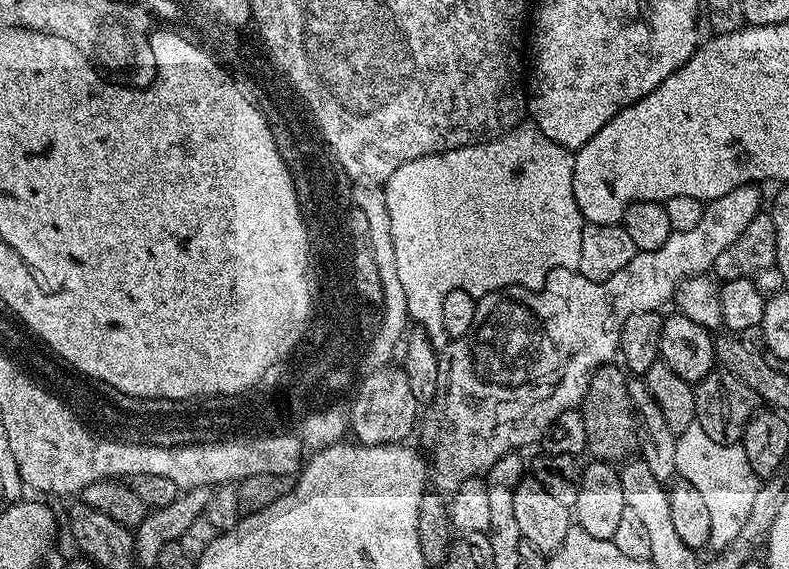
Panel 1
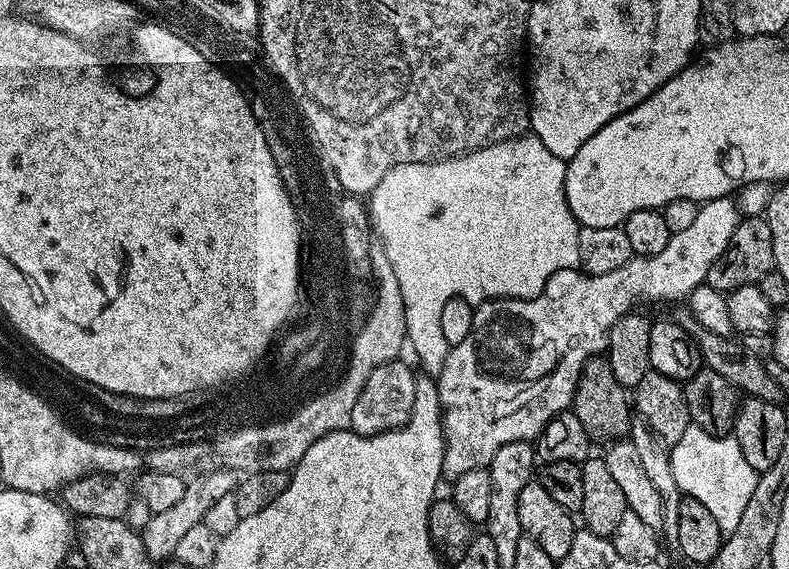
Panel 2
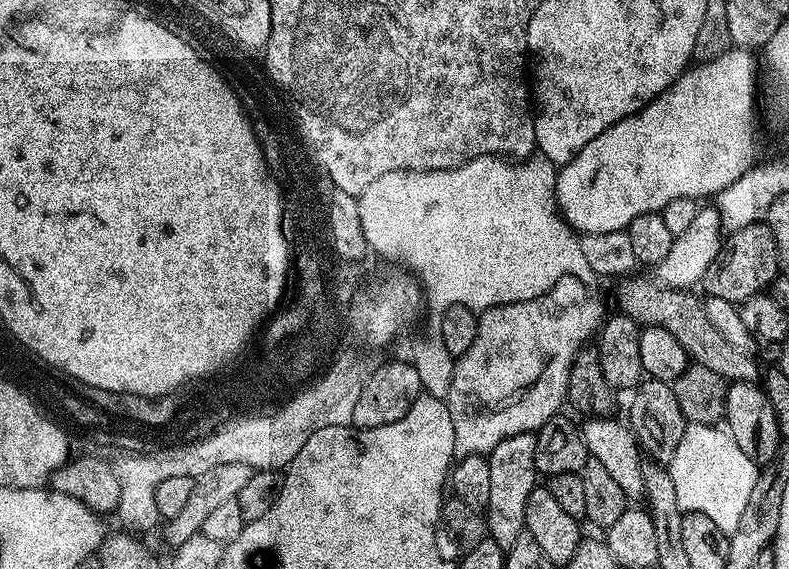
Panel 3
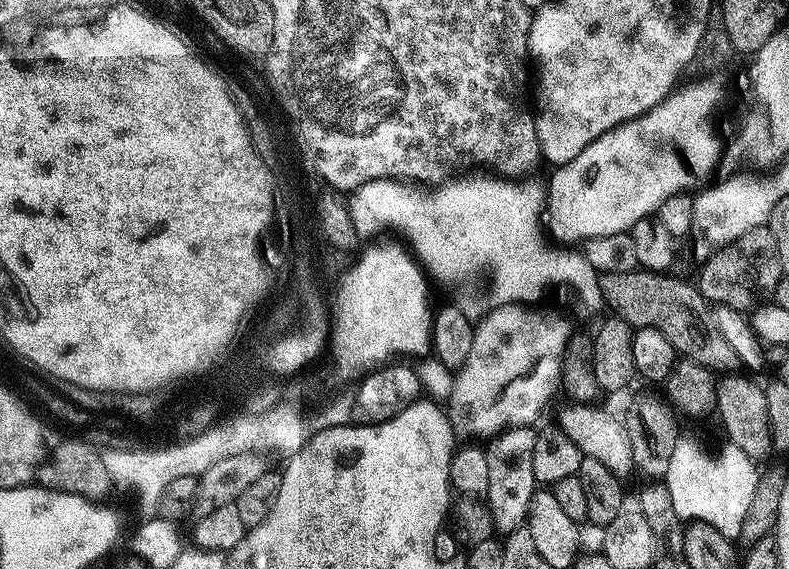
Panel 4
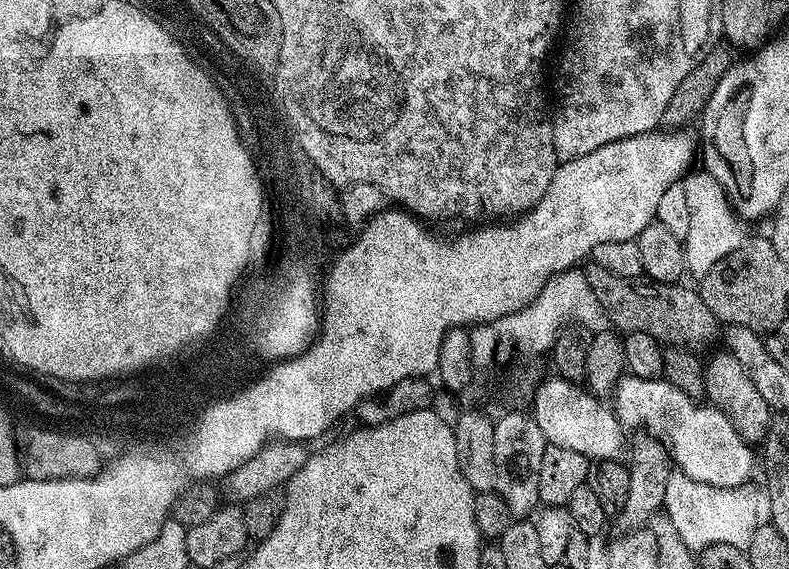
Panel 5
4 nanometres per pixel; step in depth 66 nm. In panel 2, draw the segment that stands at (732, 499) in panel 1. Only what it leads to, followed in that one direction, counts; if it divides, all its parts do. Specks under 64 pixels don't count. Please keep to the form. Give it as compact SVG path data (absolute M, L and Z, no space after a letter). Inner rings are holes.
M691 423L682 438L671 445L674 479L681 493L691 494L710 510L714 522L718 522L721 532L727 534L738 527L742 510L754 494L758 474L742 454L735 435L713 434Z

